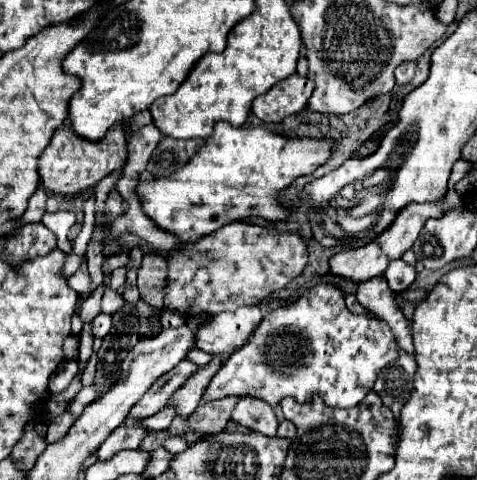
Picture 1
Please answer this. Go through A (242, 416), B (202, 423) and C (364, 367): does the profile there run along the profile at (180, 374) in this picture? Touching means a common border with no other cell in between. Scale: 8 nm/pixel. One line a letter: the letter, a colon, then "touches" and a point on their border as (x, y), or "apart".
A: apart
B: apart
C: apart

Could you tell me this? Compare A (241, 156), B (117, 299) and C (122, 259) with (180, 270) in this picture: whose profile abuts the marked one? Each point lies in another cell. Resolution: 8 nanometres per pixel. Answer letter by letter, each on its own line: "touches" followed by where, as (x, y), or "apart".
A: touches (218, 229)
B: apart
C: apart

